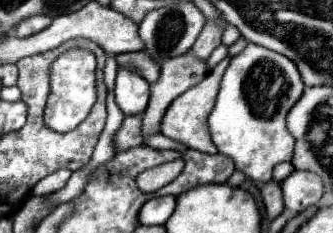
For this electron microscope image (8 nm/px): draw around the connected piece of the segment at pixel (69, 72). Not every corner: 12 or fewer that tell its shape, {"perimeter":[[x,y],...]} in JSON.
{"perimeter":[[73,47],[49,67],[45,125],[75,129],[96,102],[96,58]]}

